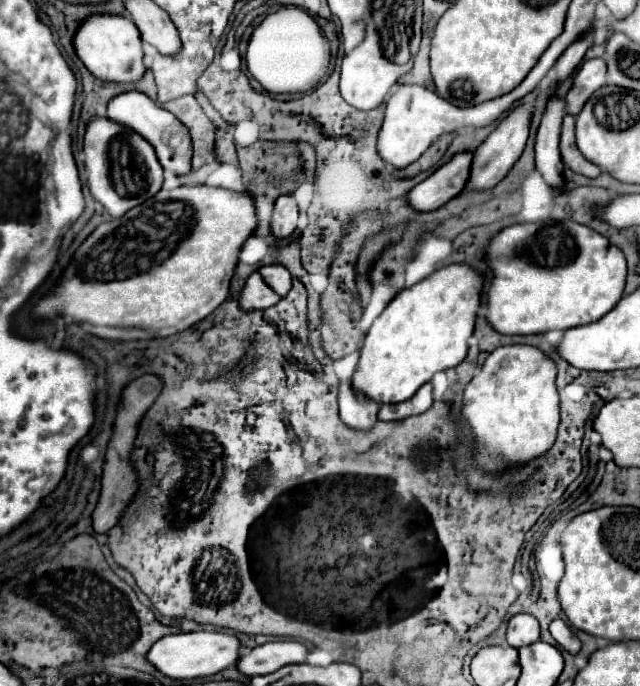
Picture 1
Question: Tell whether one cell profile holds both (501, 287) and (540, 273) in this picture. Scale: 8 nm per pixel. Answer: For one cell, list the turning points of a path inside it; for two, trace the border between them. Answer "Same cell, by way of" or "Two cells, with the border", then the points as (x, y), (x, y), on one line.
Same cell, by way of (520, 286)

